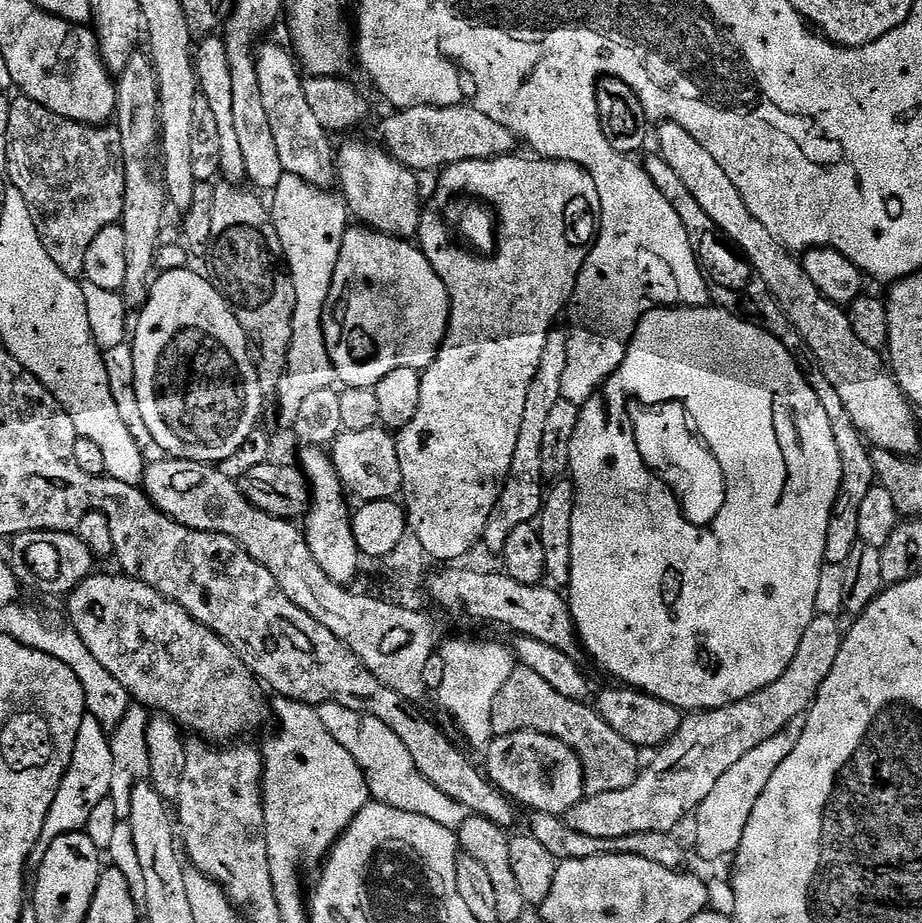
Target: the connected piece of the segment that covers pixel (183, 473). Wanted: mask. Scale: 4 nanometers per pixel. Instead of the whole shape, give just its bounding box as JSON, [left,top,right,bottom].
[142,457,291,548]

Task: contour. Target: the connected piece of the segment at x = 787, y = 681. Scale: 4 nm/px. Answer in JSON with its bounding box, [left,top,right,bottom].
[566,615,845,838]

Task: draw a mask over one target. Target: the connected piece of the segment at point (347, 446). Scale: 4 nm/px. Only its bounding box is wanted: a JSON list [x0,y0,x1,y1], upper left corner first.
[334,426,404,501]

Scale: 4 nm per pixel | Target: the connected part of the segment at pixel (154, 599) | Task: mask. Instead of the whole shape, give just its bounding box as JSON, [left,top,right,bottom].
[66,574,270,742]

